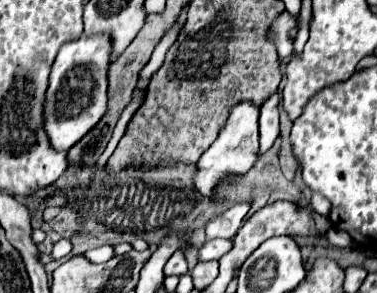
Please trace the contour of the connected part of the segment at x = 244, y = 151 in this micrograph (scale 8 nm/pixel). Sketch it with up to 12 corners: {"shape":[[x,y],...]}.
{"shape":[[232,107],[226,127],[198,161],[200,195],[258,159],[258,109]]}

